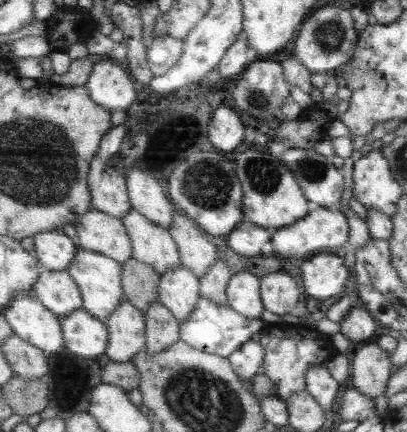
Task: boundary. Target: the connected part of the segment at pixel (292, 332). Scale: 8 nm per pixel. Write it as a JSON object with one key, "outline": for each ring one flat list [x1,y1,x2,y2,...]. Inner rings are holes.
{"outline":[[279,320,278,323,264,322,259,329,258,343,263,349,261,372,268,376,273,383,273,395,283,402,291,393,305,390,304,372,307,365,320,364,337,355,329,338,323,338,318,331,314,331,304,324,287,324]]}

